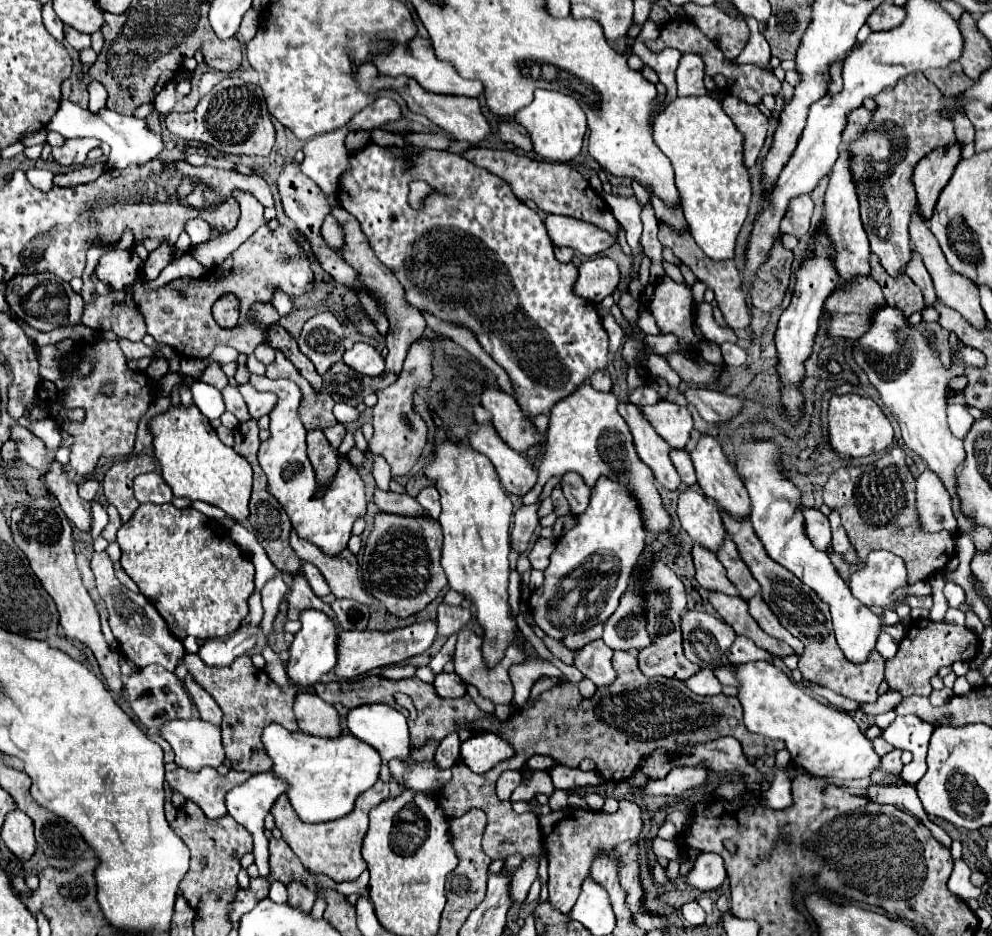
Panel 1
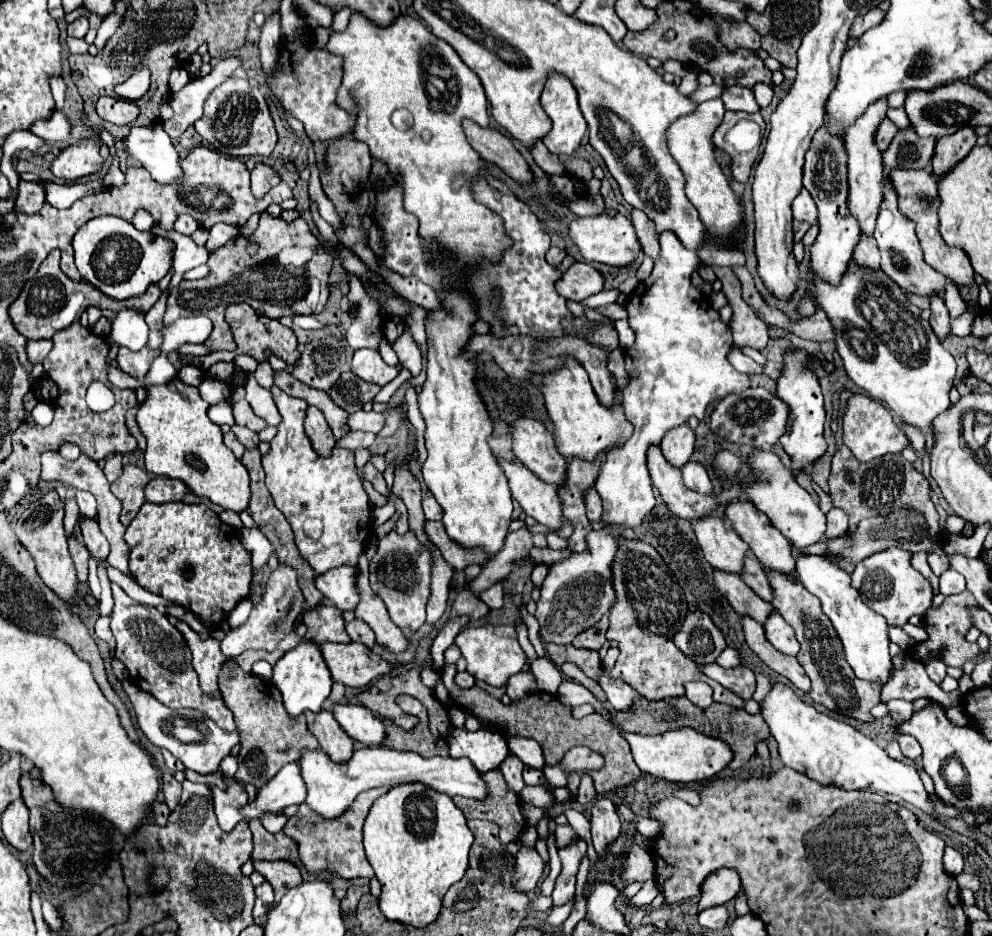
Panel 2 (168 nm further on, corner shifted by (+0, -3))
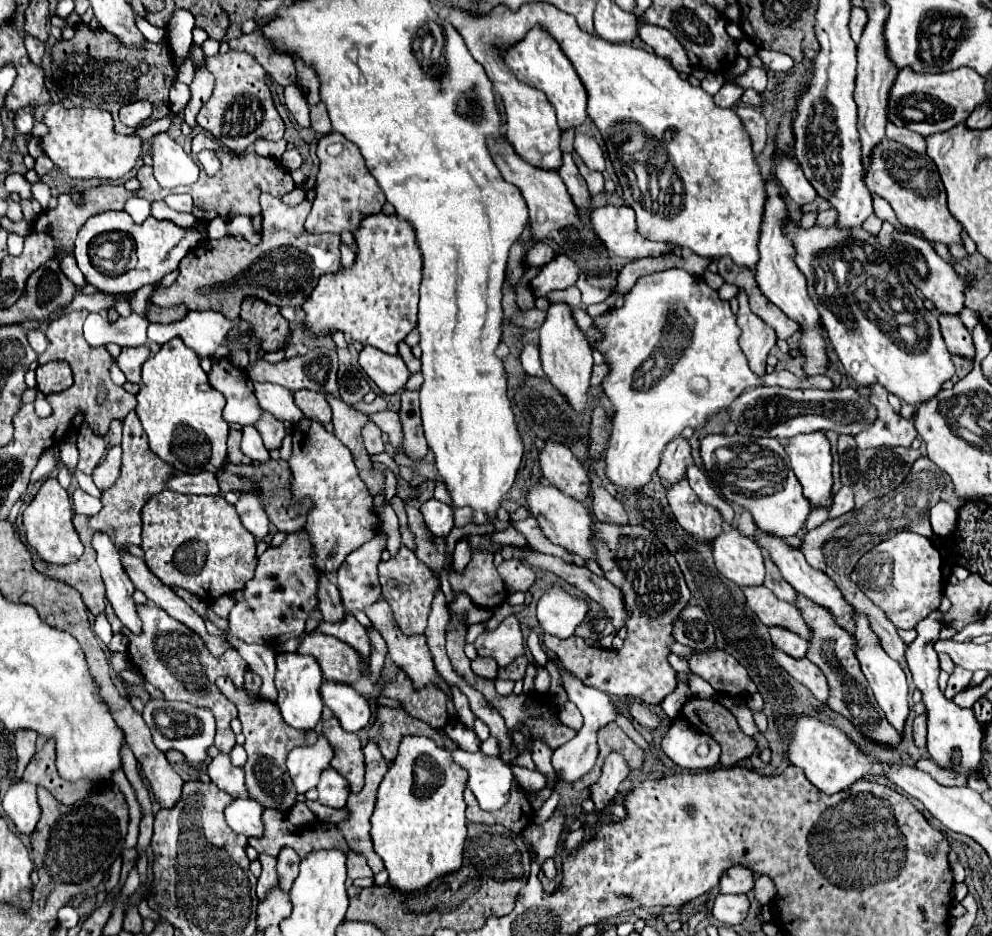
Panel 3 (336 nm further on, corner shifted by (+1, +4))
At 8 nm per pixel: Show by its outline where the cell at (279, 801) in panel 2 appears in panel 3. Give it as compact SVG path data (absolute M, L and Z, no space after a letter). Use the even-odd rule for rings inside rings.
M318 737L316 745L310 747L296 747L288 755L288 771L292 777L292 785L298 793L306 793L308 789L318 785L318 777L324 769L330 767L332 759L332 747L322 737Z

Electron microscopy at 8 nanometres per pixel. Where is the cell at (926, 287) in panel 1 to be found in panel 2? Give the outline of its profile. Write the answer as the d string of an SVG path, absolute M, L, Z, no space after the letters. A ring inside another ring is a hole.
M933 296L931 298L931 318L929 318L935 334L945 340L947 336L951 336L951 318L949 318L949 310L943 302L943 298Z

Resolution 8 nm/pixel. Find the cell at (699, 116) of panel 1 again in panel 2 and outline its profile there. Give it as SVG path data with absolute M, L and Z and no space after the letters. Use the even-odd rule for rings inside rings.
M719 98L707 100L697 106L697 110L689 116L683 116L669 128L669 150L673 158L679 162L681 170L687 178L687 196L691 204L699 210L699 216L707 228L707 240L705 246L699 248L697 256L701 264L707 266L737 266L745 264L745 256L737 246L725 245L724 241L729 234L733 234L741 220L743 220L743 208L741 198L731 188L731 182L721 172L721 166L715 160L713 152L713 132L721 124L725 114L725 106Z

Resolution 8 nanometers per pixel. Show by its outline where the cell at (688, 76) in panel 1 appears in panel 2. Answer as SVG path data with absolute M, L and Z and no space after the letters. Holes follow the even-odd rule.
M731 86L723 92L721 100L725 102L727 110L743 110L743 112L759 112L759 106L755 102L753 90L745 86Z

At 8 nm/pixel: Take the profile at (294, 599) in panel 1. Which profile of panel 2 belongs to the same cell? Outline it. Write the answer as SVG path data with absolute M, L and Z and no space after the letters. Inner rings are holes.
M319 604L317 608L303 614L303 624L307 626L307 634L303 640L311 640L313 644L321 642L351 642L347 630L343 612L335 606Z

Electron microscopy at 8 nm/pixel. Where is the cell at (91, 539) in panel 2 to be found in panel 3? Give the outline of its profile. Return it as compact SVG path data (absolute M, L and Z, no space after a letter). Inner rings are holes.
M94 533L92 547L96 551L96 563L102 573L102 581L106 587L106 597L114 607L114 613L118 619L132 631L140 633L140 619L136 615L136 603L132 599L134 585L128 579L122 563L120 563L120 551L116 551L116 545L112 545L112 539L108 539L106 533Z

